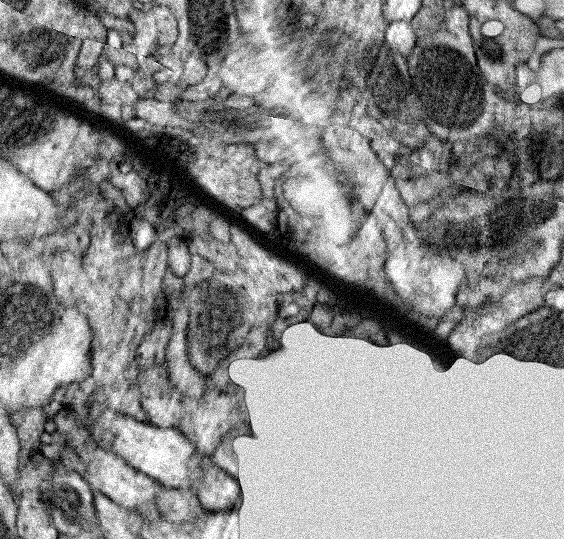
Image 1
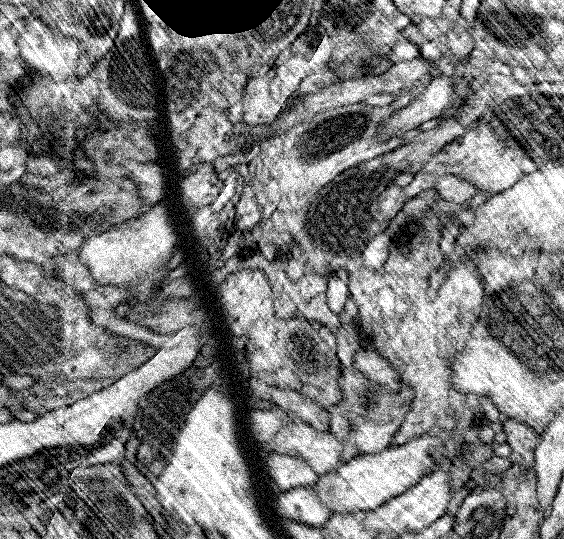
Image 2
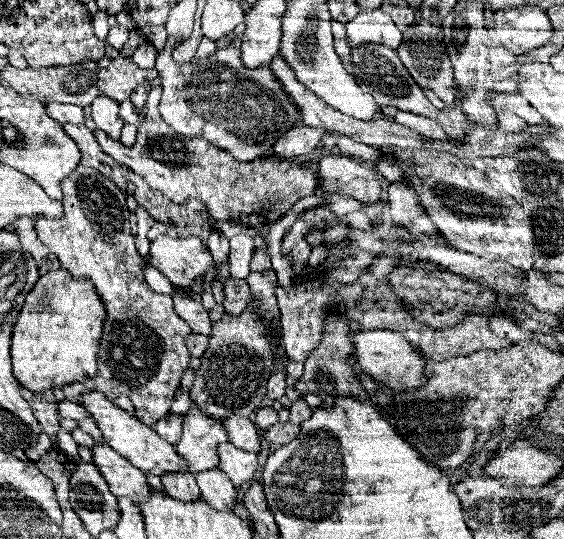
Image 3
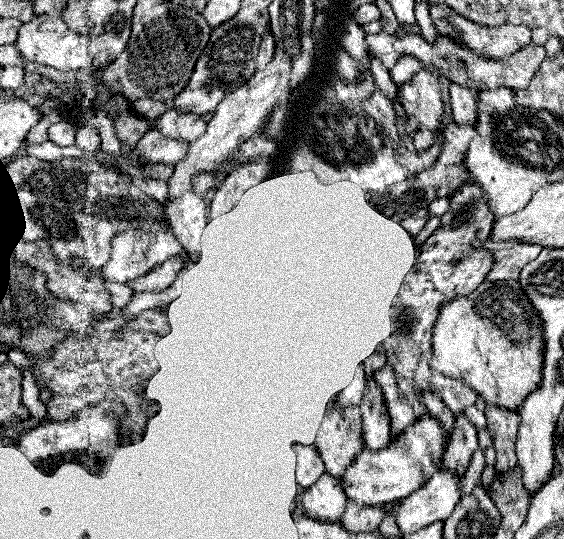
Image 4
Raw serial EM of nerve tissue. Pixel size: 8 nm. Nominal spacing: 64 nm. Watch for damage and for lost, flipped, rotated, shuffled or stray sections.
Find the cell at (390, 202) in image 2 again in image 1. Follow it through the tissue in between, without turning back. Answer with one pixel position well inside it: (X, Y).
(136, 193)

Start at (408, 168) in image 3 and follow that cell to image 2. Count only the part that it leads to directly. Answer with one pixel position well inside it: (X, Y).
(32, 225)

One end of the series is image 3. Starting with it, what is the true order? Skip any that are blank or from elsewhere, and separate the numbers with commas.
3, 4, 1, 2

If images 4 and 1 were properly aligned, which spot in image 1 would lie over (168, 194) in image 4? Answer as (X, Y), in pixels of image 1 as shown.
(399, 214)

